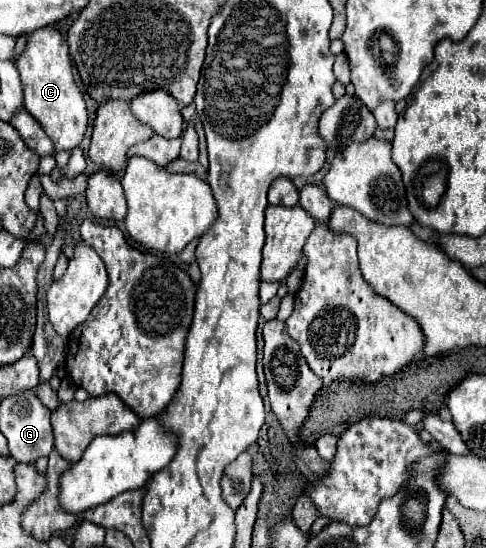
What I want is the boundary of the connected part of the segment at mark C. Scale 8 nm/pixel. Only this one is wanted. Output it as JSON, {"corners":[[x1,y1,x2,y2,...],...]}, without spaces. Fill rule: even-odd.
{"corners":[[52,27,36,29,28,35,28,45,24,53,16,59,16,69,20,73,24,89,24,109,40,123,44,133,52,139,54,155,78,147,88,127,88,115,82,91,78,89,72,75,68,43,64,41,64,37]]}

